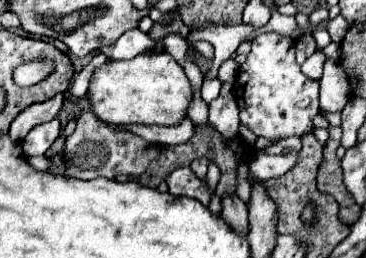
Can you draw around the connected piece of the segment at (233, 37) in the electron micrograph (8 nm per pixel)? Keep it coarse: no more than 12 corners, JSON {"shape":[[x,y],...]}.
{"shape":[[252,24],[192,30],[188,42],[208,40],[214,46],[210,72],[260,28]]}

